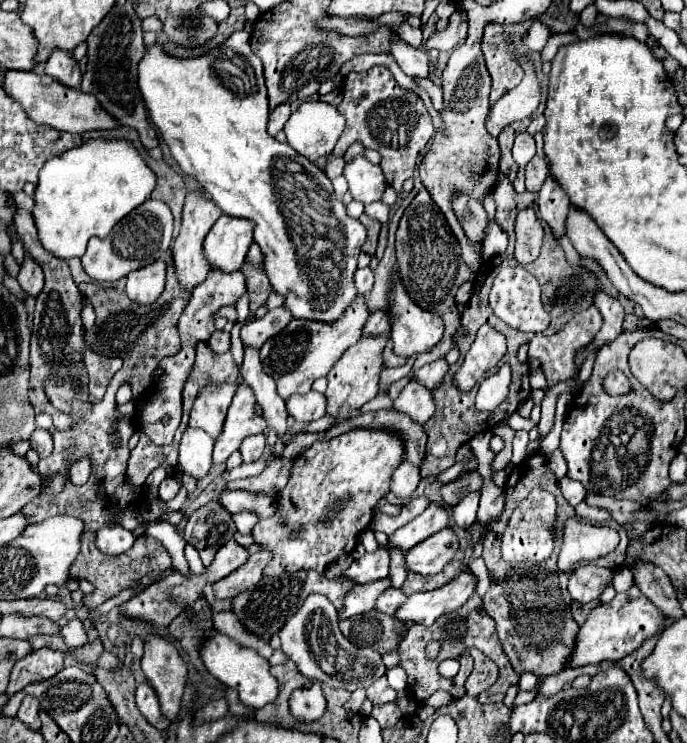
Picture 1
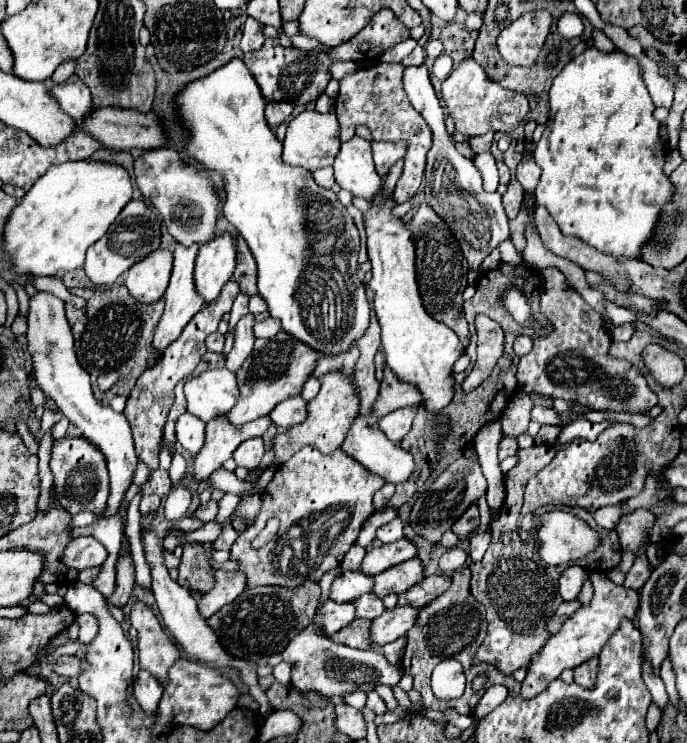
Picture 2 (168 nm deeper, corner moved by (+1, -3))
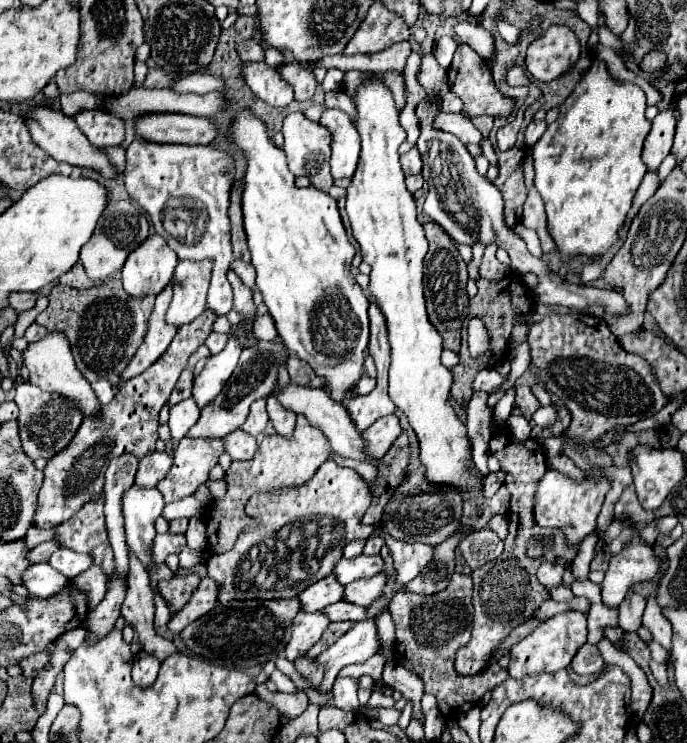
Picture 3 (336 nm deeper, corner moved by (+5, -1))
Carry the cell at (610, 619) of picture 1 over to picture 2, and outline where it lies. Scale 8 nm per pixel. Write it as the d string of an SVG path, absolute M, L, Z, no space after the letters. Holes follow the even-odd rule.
M590 572L590 582L594 586L594 598L590 604L580 606L564 624L562 628L548 638L548 642L540 648L540 652L534 654L526 678L522 682L522 698L530 700L536 694L540 694L554 678L562 674L566 668L576 668L588 658L594 658L600 654L604 642L614 634L616 626L620 624L622 618L634 618L638 610L638 592L636 590L626 590L622 586L616 586L610 582L604 572Z

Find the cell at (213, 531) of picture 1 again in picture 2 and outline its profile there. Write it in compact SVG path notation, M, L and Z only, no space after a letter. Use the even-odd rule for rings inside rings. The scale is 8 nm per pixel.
M186 544L184 546L184 556L180 562L180 574L178 582L184 586L188 592L196 596L204 596L212 586L212 566L204 556L204 546L202 544Z

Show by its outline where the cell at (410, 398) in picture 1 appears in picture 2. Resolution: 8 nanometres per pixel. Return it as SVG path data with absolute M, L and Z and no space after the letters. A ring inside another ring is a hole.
M416 406L398 408L396 412L380 418L380 420L378 420L378 426L380 426L380 430L384 430L384 434L386 434L392 442L400 444L400 440L402 440L402 438L408 434L408 430L412 428L412 420L414 420L414 416L416 416L416 410L418 410Z

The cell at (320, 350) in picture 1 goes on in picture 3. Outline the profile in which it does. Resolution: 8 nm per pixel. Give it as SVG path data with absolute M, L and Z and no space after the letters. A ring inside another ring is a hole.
M280 340L254 342L252 346L244 348L240 354L240 362L238 362L236 370L232 372L230 380L226 382L224 390L220 392L220 396L216 396L216 400L208 408L202 410L200 420L194 424L192 432L188 432L188 436L192 436L192 438L228 436L230 432L240 428L248 418L252 402L266 398L274 390L274 384L278 380L278 368L280 368L280 364L286 364L286 362L288 362L286 346Z

